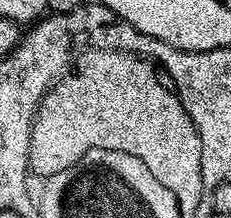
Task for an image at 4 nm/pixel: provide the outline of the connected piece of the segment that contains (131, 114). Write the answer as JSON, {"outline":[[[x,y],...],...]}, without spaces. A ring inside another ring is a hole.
{"outline":[[[93,53],[85,65],[75,65],[68,75],[59,81],[42,98],[33,116],[31,139],[33,146],[33,165],[41,169],[41,173],[53,173],[53,169],[61,169],[61,165],[69,165],[81,149],[89,149],[89,145],[113,145],[113,149],[129,149],[129,153],[141,153],[145,161],[149,161],[149,169],[165,181],[165,185],[173,185],[181,197],[193,197],[197,193],[197,133],[193,129],[177,129],[177,117],[173,117],[173,125],[169,125],[169,113],[177,113],[181,106],[157,81],[153,81],[153,73],[141,65],[141,61],[133,61],[133,57],[117,57],[117,53]],[[97,121],[101,121],[101,129],[105,129],[105,141],[97,141]]]}

